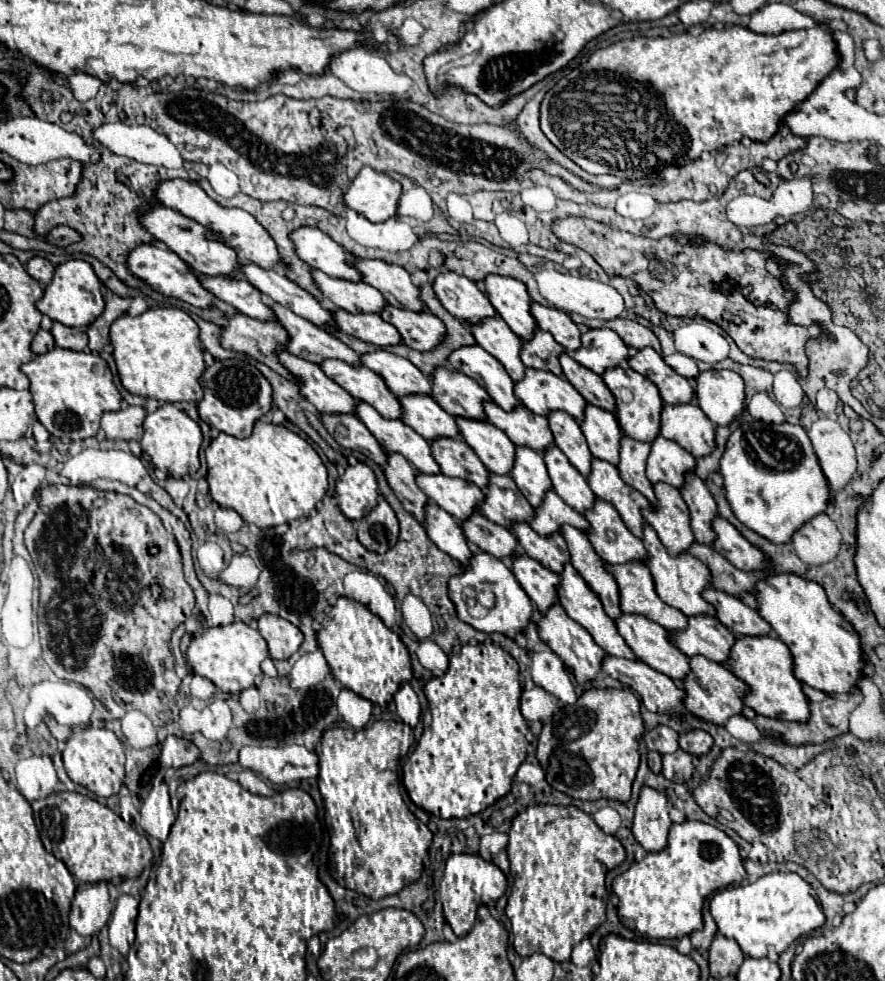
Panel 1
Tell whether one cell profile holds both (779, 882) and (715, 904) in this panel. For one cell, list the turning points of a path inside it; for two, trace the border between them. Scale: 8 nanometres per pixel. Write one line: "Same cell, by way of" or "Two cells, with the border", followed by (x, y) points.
Same cell, by way of (776, 882), (741, 895)

